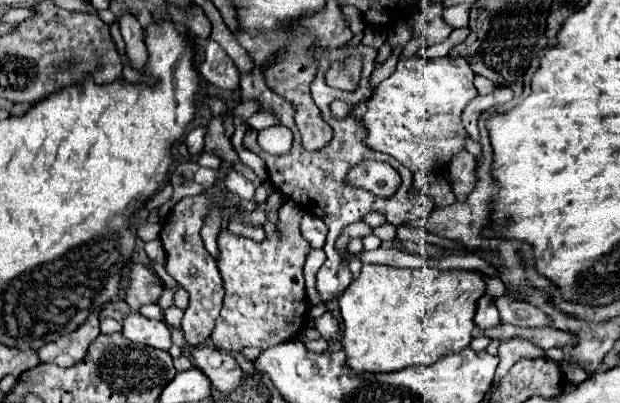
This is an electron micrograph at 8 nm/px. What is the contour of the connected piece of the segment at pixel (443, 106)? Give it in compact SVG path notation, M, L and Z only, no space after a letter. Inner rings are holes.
M462 56L400 60L396 72L378 84L366 104L366 144L376 152L390 154L410 172L442 170L442 166L464 148L466 130L460 114L462 108L478 94L472 80L474 72Z

